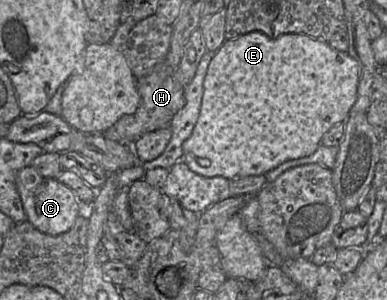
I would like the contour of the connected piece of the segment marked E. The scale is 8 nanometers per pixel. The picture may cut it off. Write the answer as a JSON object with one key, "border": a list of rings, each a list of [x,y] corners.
{"border":[[[255,31],[235,39],[226,40],[216,51],[204,80],[204,91],[199,119],[191,136],[183,144],[181,162],[185,162],[196,174],[203,177],[221,176],[229,180],[265,175],[286,161],[303,158],[313,154],[321,145],[323,135],[338,123],[345,123],[350,110],[357,100],[360,79],[358,63],[347,53],[333,49],[329,43],[319,41],[304,34],[284,34],[277,39]]]}

